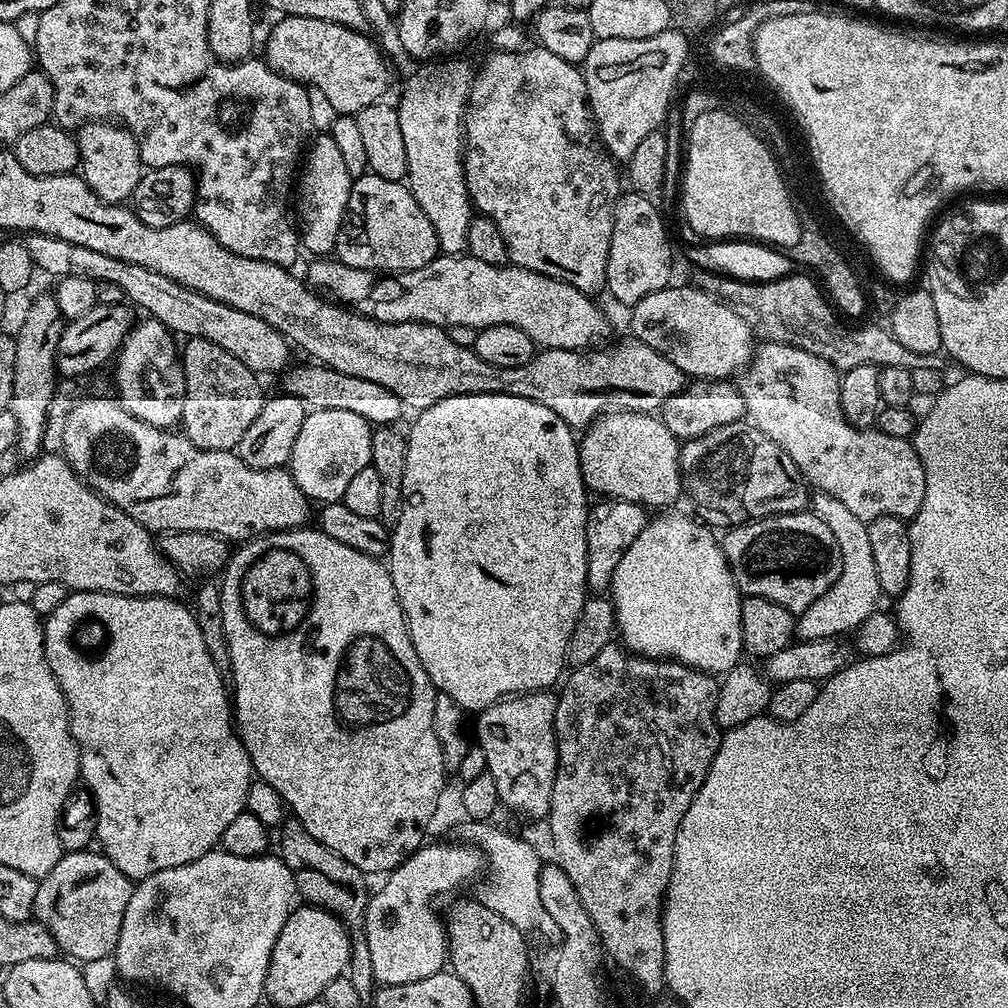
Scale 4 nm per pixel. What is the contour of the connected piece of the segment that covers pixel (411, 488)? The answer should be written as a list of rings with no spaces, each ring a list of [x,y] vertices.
[[[458,394],[442,398],[442,402],[434,402],[429,408],[419,409],[415,416],[412,429],[406,432],[406,474],[402,474],[400,512],[390,528],[386,560],[418,662],[422,662],[422,670],[426,670],[437,693],[454,698],[468,714],[479,714],[509,696],[551,689],[551,684],[556,679],[559,681],[565,671],[570,634],[574,634],[574,626],[590,592],[586,578],[586,522],[590,496],[580,469],[577,433],[562,422],[554,410],[542,406],[542,402],[530,402],[530,398],[510,394]]]

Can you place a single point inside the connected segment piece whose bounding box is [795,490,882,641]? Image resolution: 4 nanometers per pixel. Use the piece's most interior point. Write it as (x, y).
(845, 605)

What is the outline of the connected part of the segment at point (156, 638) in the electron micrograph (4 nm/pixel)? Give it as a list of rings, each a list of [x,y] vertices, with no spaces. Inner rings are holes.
[[[69,591],[68,596],[62,602],[62,606],[58,606],[58,610],[54,610],[43,621],[44,649],[46,650],[48,665],[58,682],[58,686],[62,690],[64,701],[68,707],[68,729],[72,731],[72,737],[75,738],[76,745],[80,751],[80,775],[88,791],[92,793],[92,800],[96,804],[96,840],[104,855],[110,858],[110,862],[114,862],[114,866],[118,866],[118,870],[122,870],[122,874],[126,874],[134,882],[145,880],[150,874],[158,874],[158,870],[170,870],[174,866],[186,866],[190,862],[202,858],[206,853],[213,851],[220,844],[220,839],[226,831],[226,826],[230,825],[230,822],[233,822],[240,812],[245,811],[248,803],[248,791],[254,779],[252,759],[246,754],[244,745],[241,744],[239,735],[234,727],[234,708],[230,703],[229,689],[226,687],[223,678],[221,678],[217,667],[214,666],[214,661],[210,658],[209,651],[206,650],[205,640],[202,639],[202,633],[199,630],[199,624],[196,621],[193,609],[189,605],[187,608],[186,605],[180,603],[184,602],[170,596],[123,596],[117,592]]]

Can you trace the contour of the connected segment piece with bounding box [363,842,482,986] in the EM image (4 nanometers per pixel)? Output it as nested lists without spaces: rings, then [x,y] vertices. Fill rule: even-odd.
[[[431,842],[425,843],[419,848],[418,851],[413,852],[411,856],[407,856],[398,867],[393,868],[391,872],[387,873],[384,885],[380,889],[373,891],[368,897],[368,905],[366,906],[366,914],[364,915],[364,926],[363,930],[366,934],[366,942],[370,946],[370,966],[374,966],[374,978],[376,979],[377,985],[383,986],[385,984],[401,984],[402,982],[418,982],[418,978],[430,978],[430,974],[438,974],[439,972],[445,971],[446,961],[449,959],[449,948],[448,948],[448,934],[446,931],[445,921],[442,916],[436,913],[436,899],[439,896],[444,896],[447,892],[452,892],[455,888],[460,888],[472,875],[476,872],[476,867],[481,867],[482,860],[475,851],[469,850],[467,847],[464,848],[451,848],[448,844],[431,844]]]

